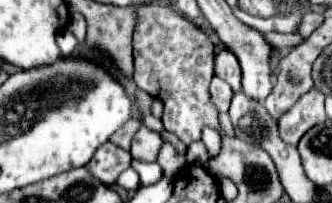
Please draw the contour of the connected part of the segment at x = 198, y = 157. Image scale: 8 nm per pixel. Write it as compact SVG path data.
M196 141L188 147L188 153L186 153L186 159L190 165L206 165L210 161L210 155L208 155L208 149L202 141Z

